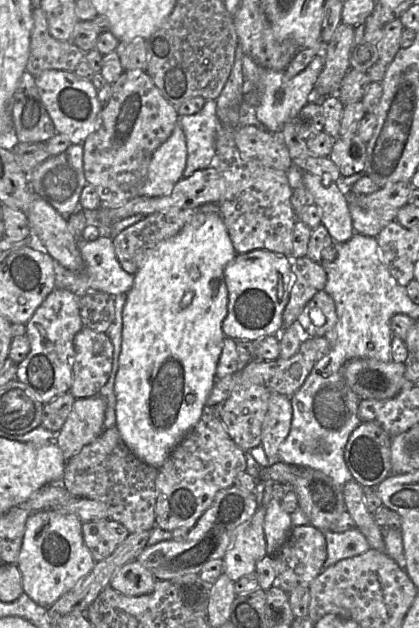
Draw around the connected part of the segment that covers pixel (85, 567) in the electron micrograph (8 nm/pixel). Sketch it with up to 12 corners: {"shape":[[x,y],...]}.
{"shape":[[31,513],[17,566],[51,607],[94,569],[83,522]]}

